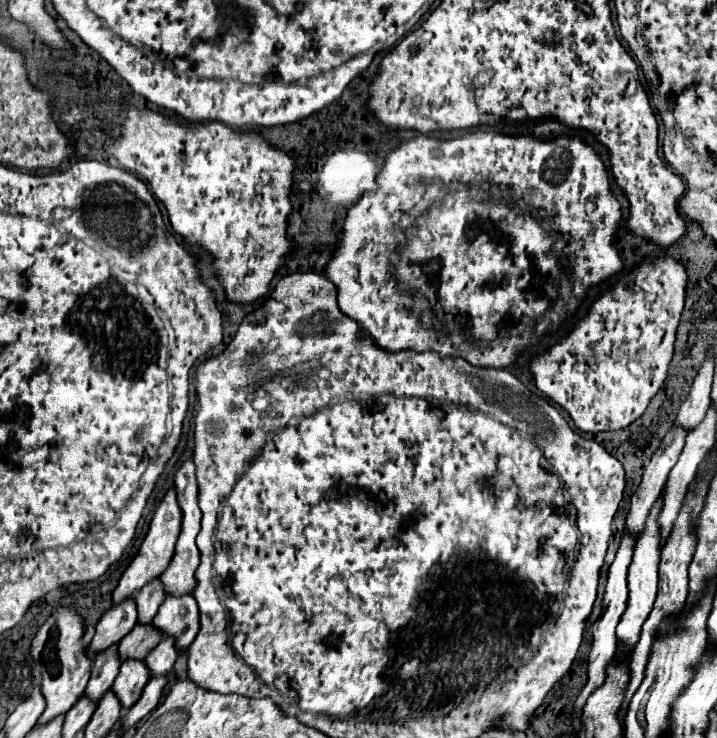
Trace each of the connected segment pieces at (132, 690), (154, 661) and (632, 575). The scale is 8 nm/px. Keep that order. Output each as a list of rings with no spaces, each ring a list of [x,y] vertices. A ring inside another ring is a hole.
[[[124,660],[120,666],[120,674],[112,684],[112,690],[122,702],[122,712],[132,708],[136,700],[142,696],[142,690],[148,682],[148,668],[144,668],[144,660]]]
[[[164,636],[162,642],[152,648],[152,652],[146,656],[146,664],[152,672],[152,676],[160,676],[172,670],[174,662],[176,662],[176,644],[172,644],[172,636]]]
[[[656,500],[652,512],[648,514],[648,528],[644,530],[644,536],[640,536],[636,550],[634,550],[634,558],[628,570],[628,608],[622,614],[622,620],[616,628],[616,636],[618,642],[622,644],[622,648],[616,652],[618,658],[624,658],[624,654],[630,654],[632,648],[636,646],[638,638],[640,638],[640,628],[644,624],[644,620],[648,618],[652,604],[656,600],[656,582],[658,582],[658,564],[660,564],[660,532],[656,532],[656,512],[660,512],[660,500]]]

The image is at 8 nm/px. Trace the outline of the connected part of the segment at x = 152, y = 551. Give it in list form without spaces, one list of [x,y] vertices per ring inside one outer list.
[[[172,486],[166,496],[162,498],[162,502],[158,504],[156,512],[154,512],[154,518],[150,522],[150,528],[148,528],[148,534],[136,554],[136,558],[130,562],[130,566],[126,568],[126,572],[122,574],[116,590],[114,590],[114,602],[122,600],[124,596],[132,596],[136,590],[140,590],[146,582],[150,582],[152,578],[160,576],[164,572],[164,568],[168,566],[170,558],[174,556],[174,544],[176,544],[176,538],[180,534],[180,504],[176,502],[176,488]]]

